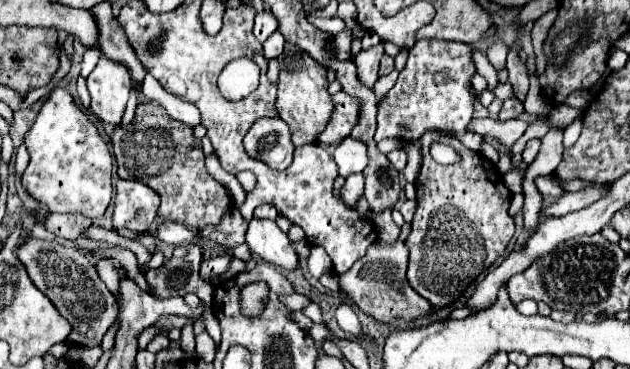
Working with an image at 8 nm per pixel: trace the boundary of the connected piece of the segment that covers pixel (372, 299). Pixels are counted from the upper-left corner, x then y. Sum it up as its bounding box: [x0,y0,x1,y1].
[339,240,433,324]

